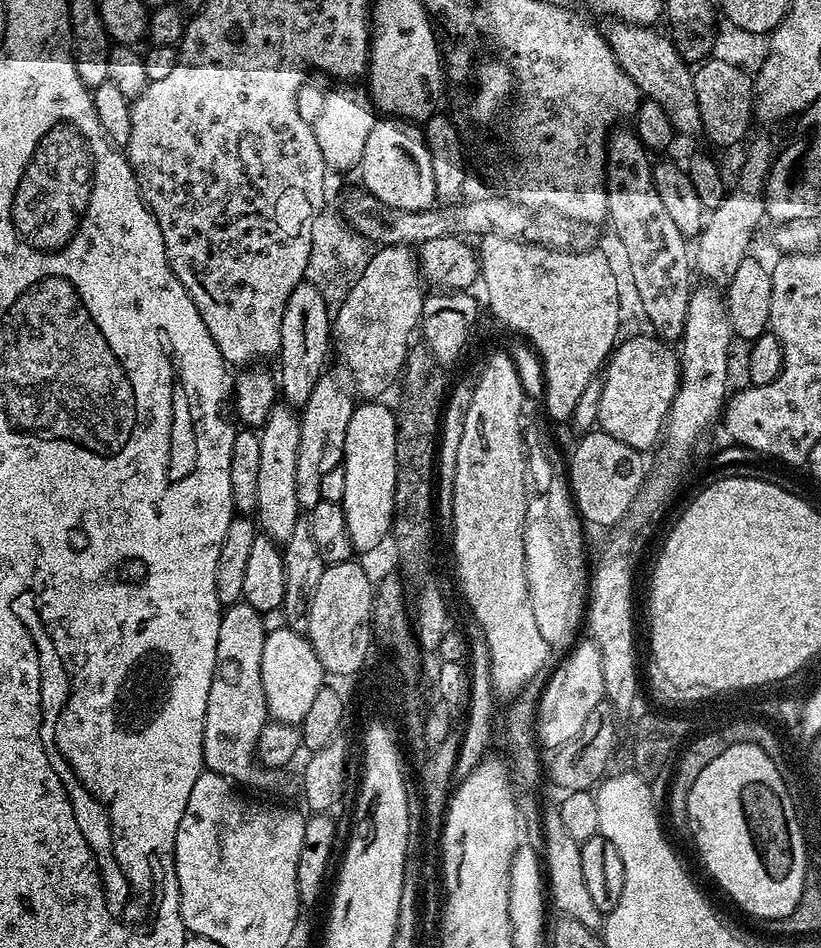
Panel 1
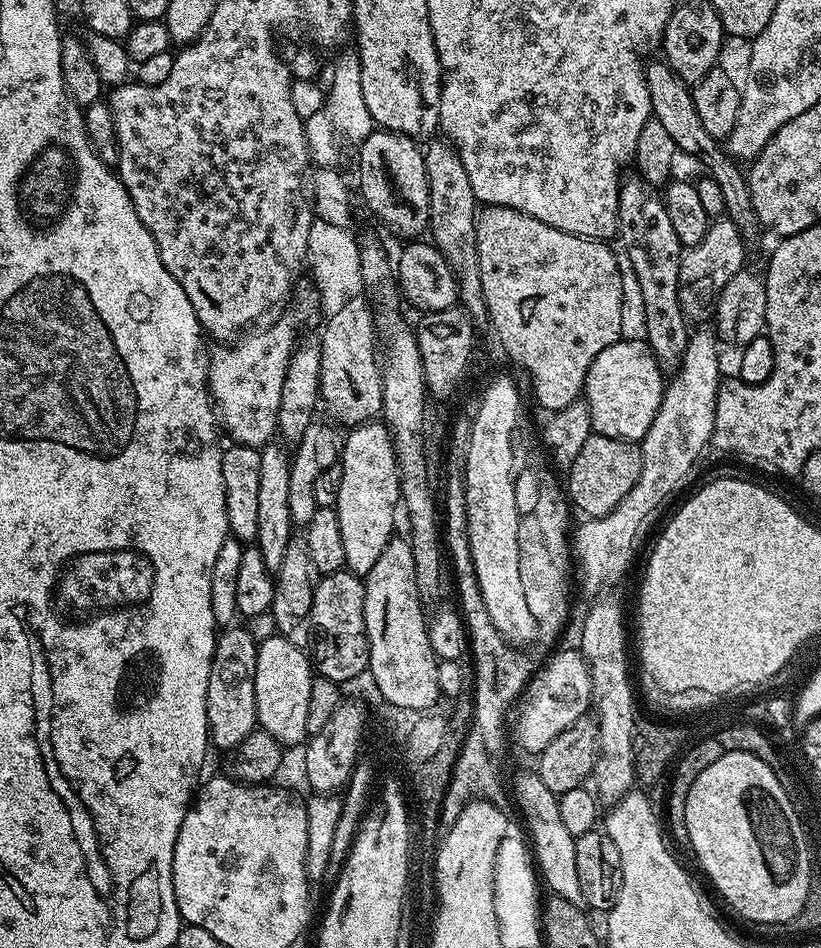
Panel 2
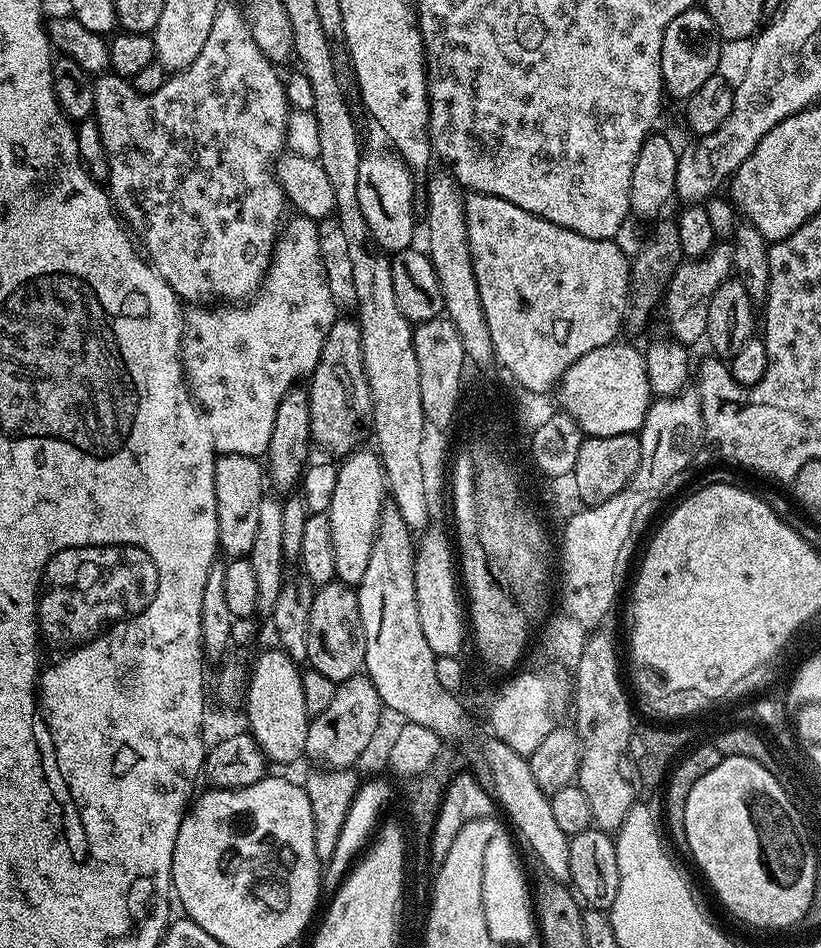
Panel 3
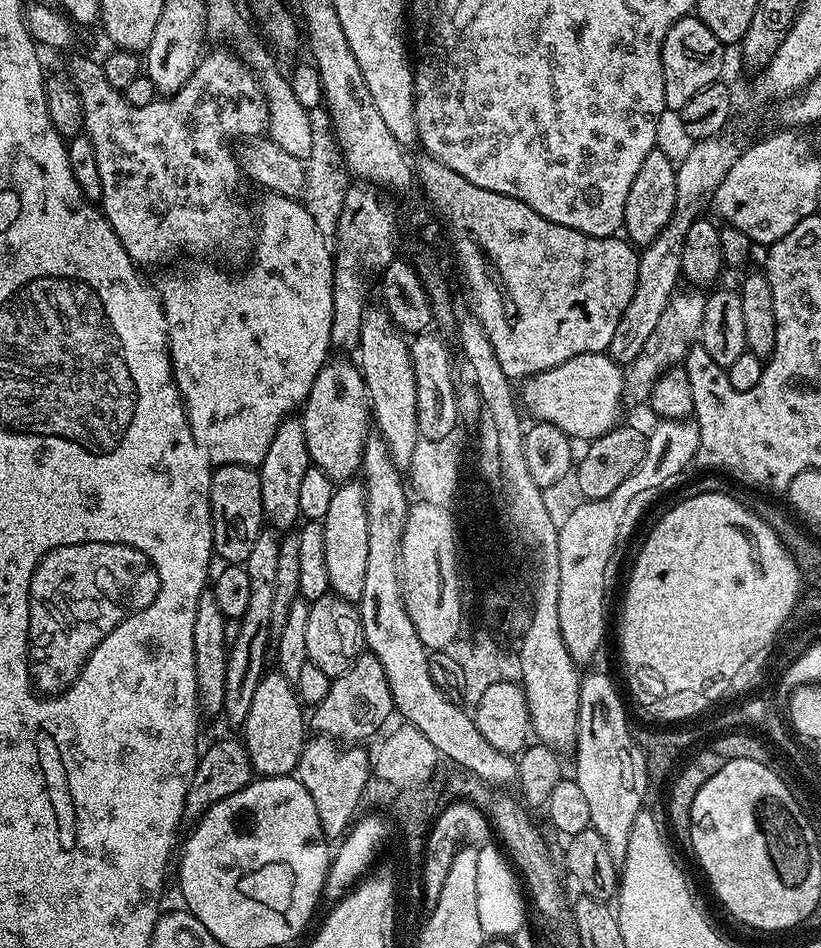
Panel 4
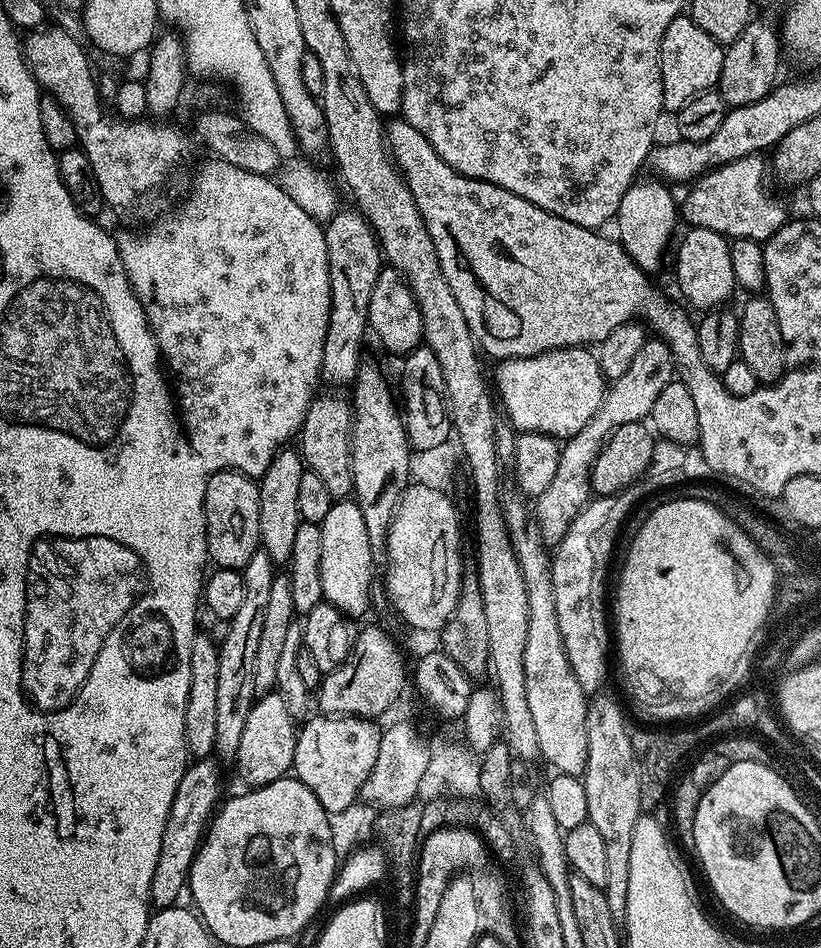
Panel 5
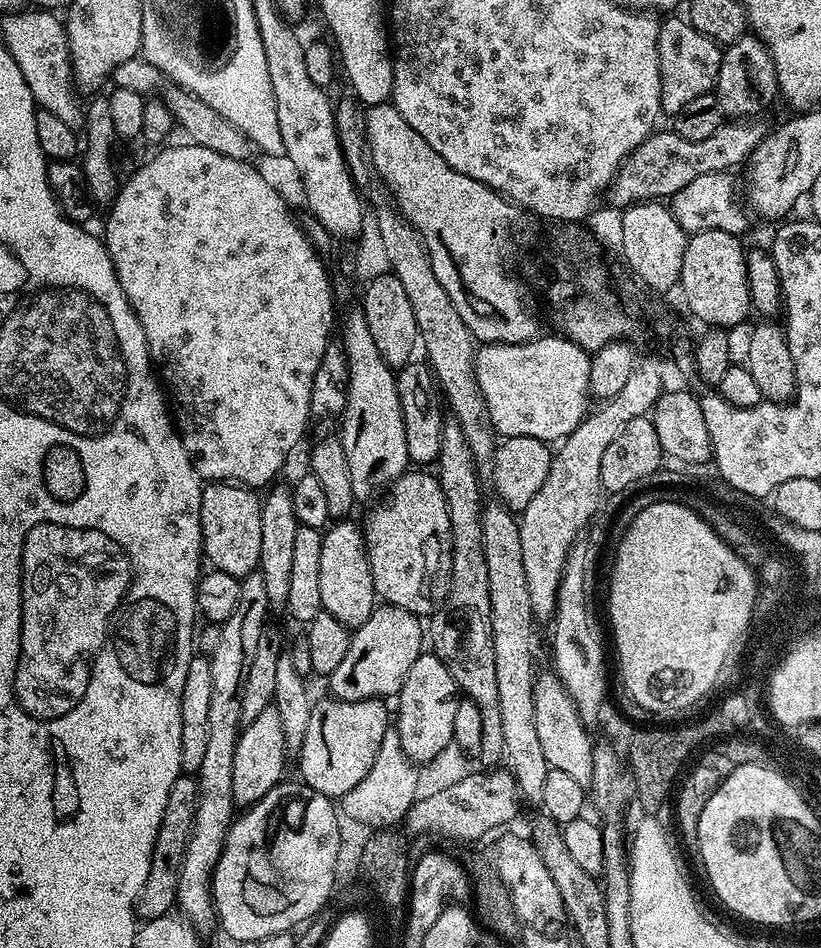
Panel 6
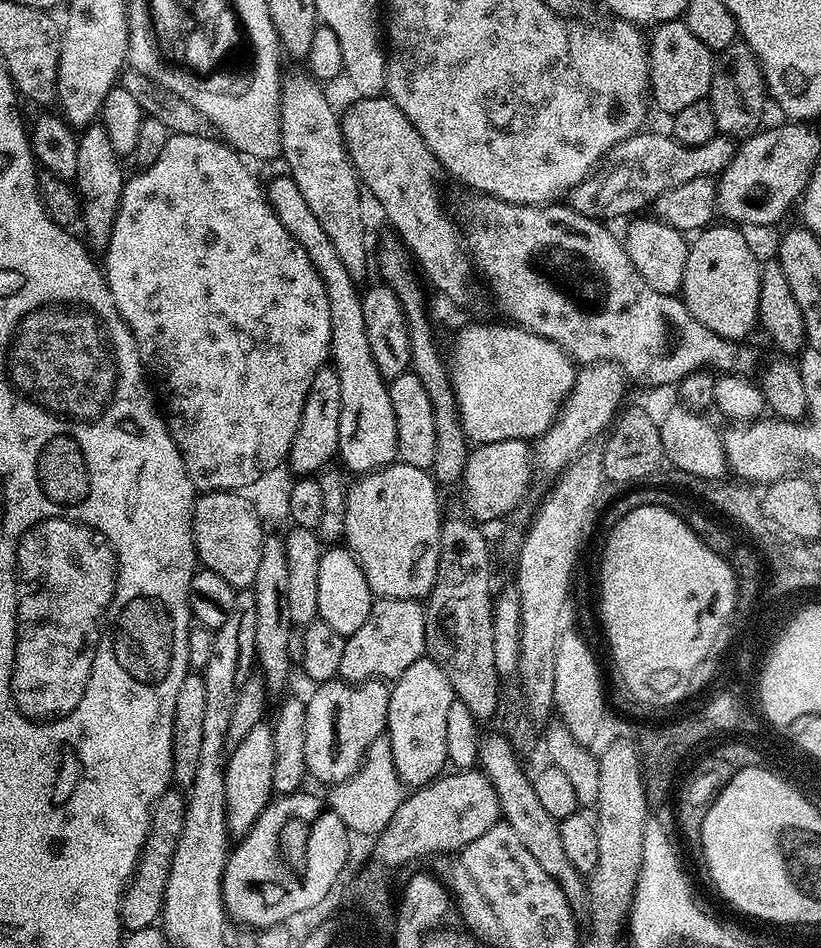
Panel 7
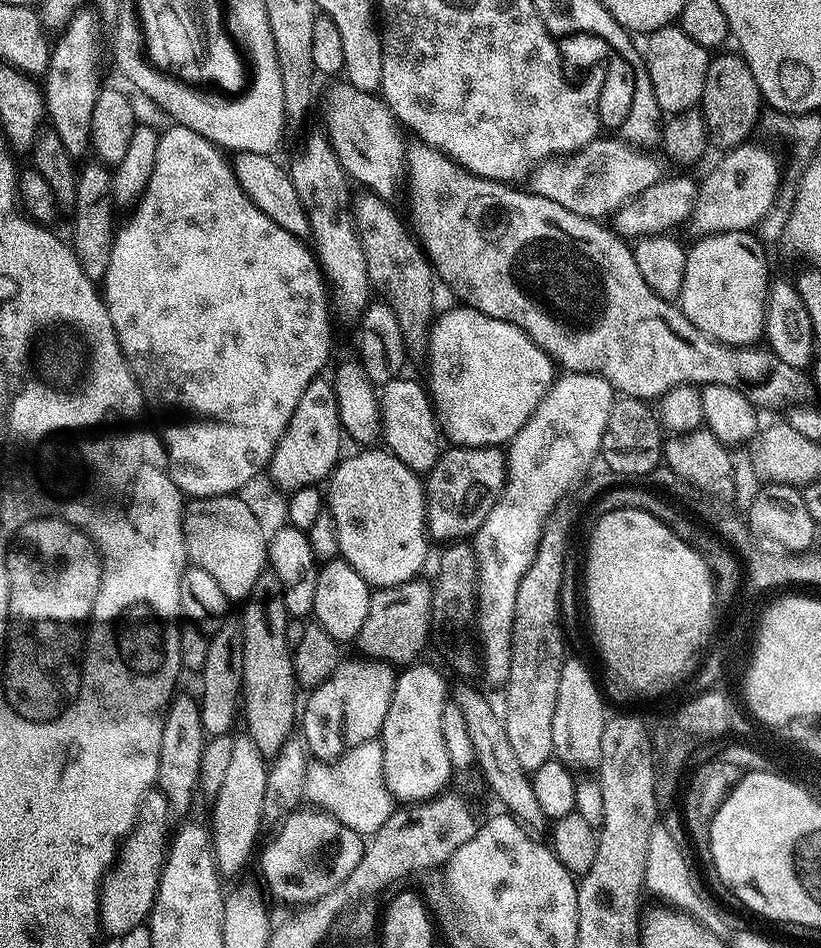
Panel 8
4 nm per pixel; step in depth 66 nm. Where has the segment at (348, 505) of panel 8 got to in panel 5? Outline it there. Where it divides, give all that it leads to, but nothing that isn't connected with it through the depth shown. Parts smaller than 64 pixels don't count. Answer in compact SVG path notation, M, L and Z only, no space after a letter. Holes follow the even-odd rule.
M409 483L388 527L386 541L388 569L384 572L384 588L388 591L388 600L410 627L432 634L439 633L448 621L460 593L460 524L456 521L456 508L448 496L438 489Z

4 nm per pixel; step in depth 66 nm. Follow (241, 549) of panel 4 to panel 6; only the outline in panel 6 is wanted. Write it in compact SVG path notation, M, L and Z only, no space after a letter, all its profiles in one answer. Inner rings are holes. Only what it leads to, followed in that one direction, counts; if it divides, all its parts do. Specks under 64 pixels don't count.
M208 482L203 485L202 506L200 507L200 529L204 546L203 555L213 569L237 578L257 571L262 554L262 518L260 517L261 497L253 489L231 482Z

